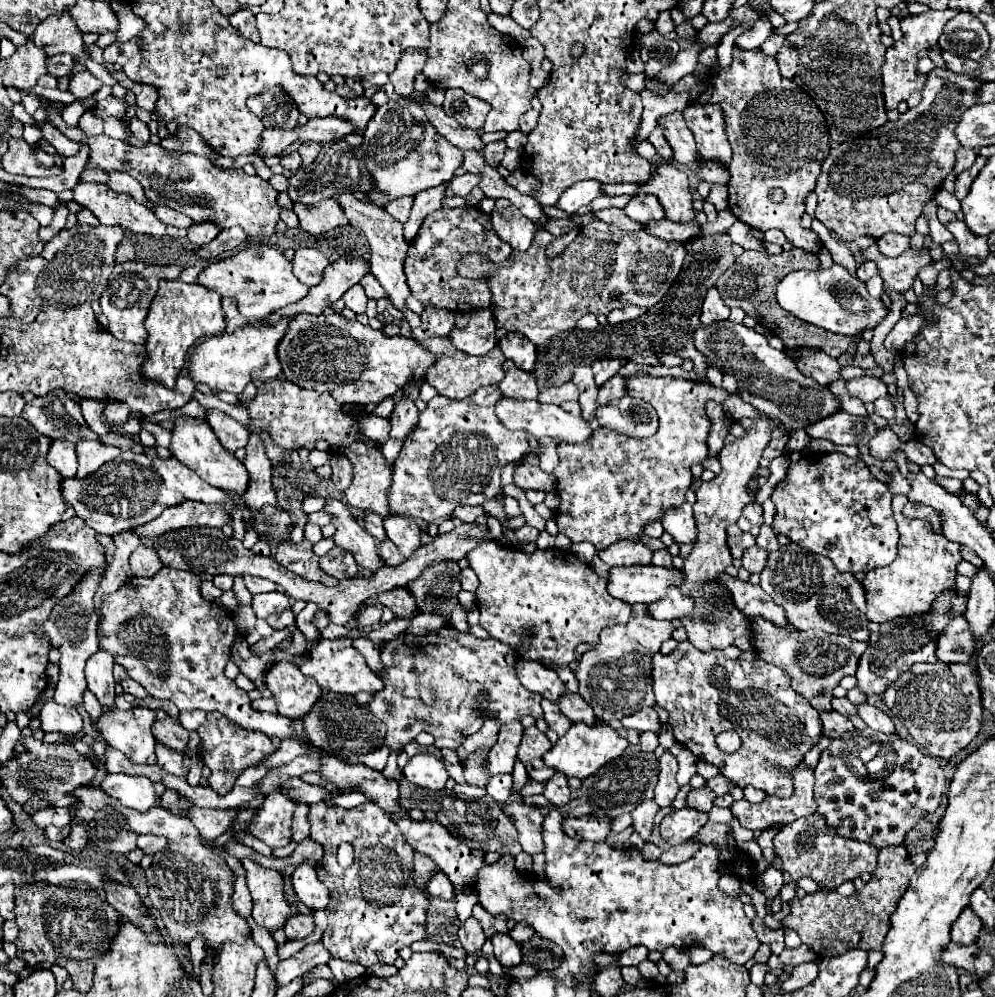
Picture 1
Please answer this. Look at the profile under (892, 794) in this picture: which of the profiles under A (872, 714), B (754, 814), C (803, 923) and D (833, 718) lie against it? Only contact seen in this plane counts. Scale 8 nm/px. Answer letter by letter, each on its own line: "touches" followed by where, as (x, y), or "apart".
A: touches (881, 731)
B: touches (812, 791)
C: touches (891, 845)
D: touches (843, 734)

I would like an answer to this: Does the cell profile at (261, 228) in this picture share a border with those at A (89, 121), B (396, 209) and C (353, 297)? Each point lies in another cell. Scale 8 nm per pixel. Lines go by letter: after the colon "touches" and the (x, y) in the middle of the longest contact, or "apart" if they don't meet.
A: touches (86, 133)
B: apart
C: apart

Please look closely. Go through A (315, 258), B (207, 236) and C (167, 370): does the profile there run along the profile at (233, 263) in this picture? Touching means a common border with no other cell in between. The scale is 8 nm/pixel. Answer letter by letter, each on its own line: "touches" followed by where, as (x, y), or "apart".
A: touches (297, 277)
B: apart
C: touches (209, 289)

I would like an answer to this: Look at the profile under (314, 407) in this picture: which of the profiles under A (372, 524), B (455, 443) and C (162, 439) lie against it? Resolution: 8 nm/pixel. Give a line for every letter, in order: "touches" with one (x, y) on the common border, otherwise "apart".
A: touches (373, 511)
B: touches (387, 490)
C: apart

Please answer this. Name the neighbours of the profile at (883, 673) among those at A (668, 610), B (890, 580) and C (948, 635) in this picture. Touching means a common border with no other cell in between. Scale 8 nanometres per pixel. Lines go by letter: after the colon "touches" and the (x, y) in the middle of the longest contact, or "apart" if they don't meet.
A: apart
B: touches (919, 614)
C: touches (939, 635)

